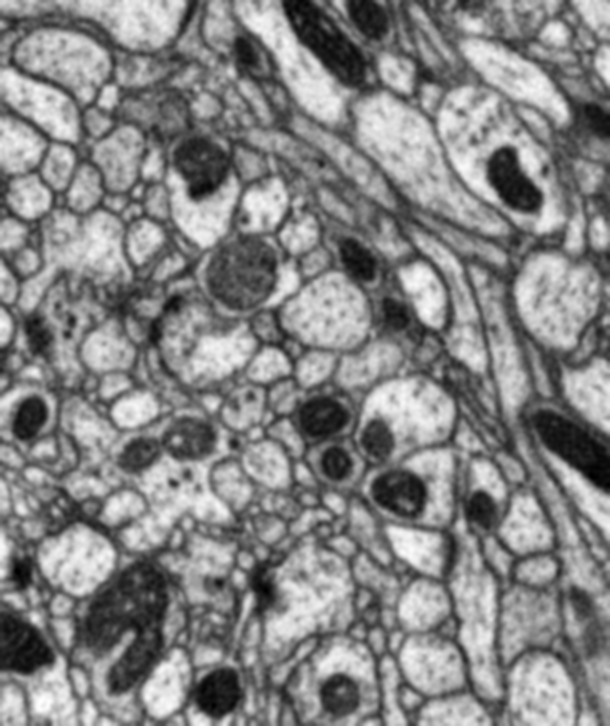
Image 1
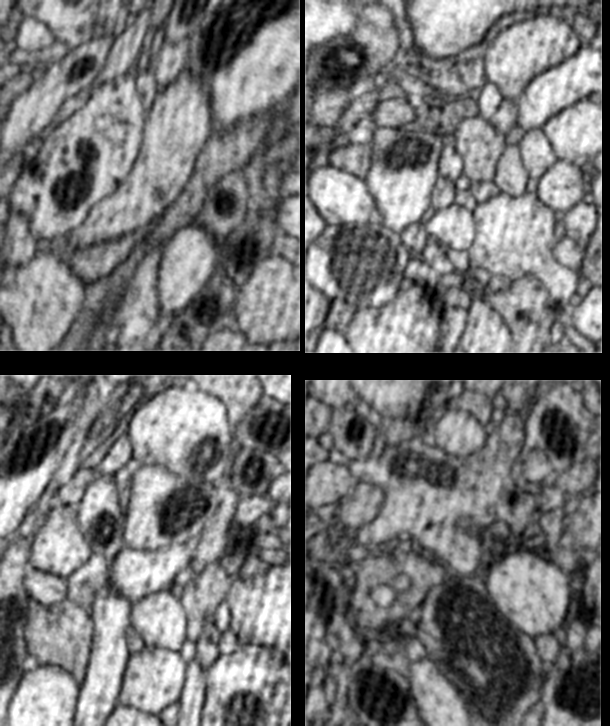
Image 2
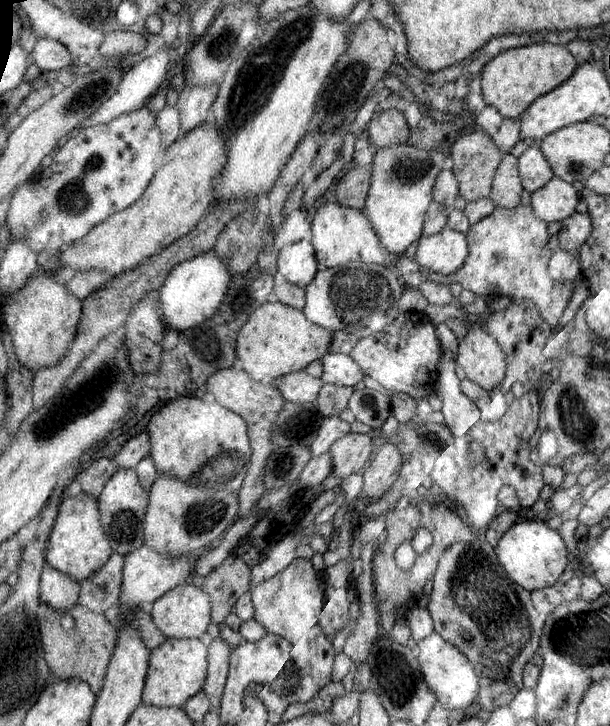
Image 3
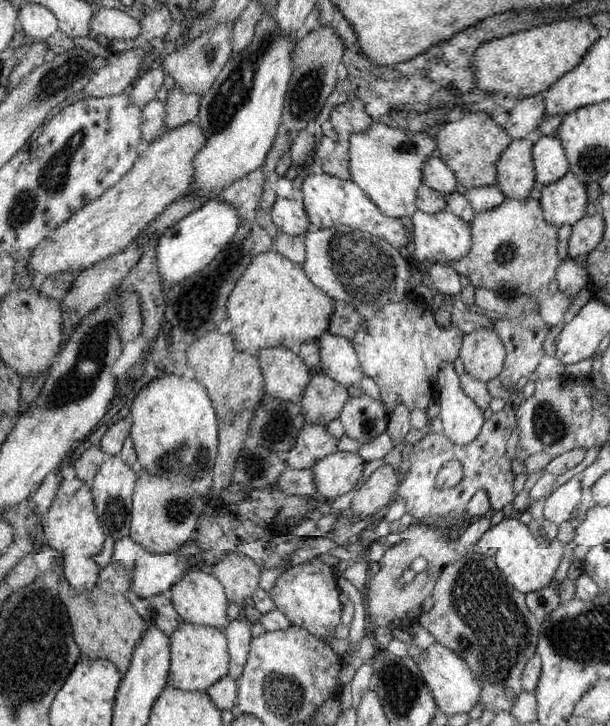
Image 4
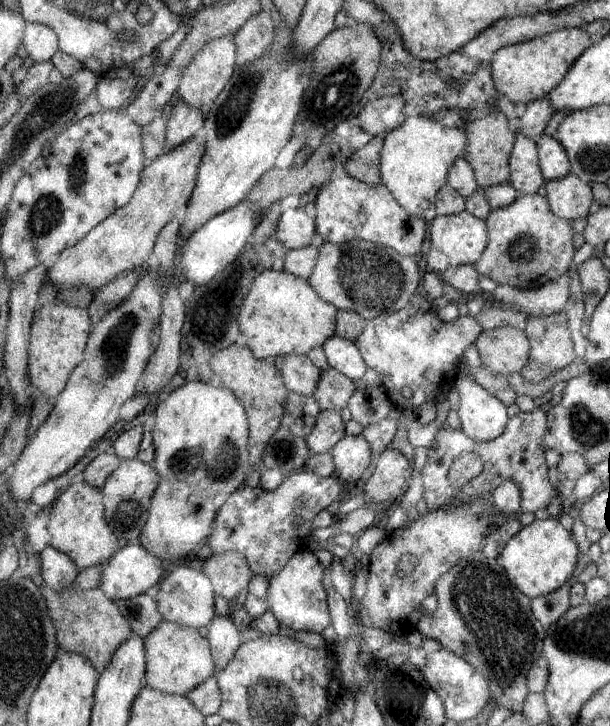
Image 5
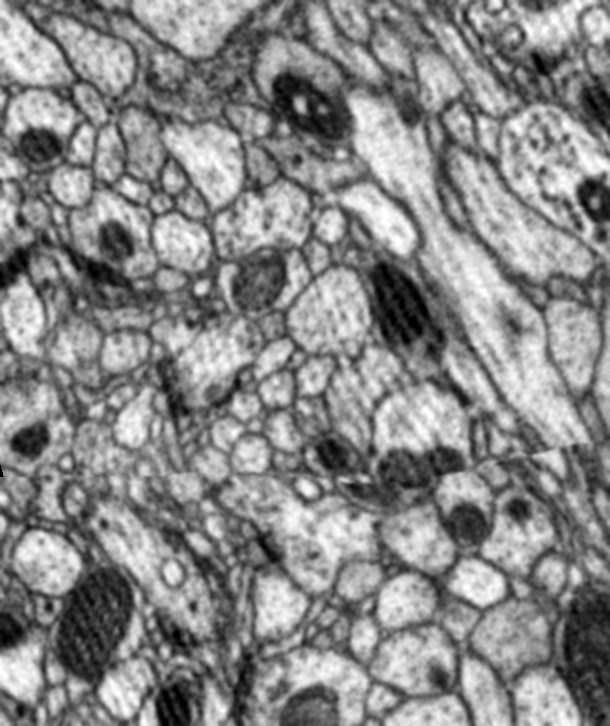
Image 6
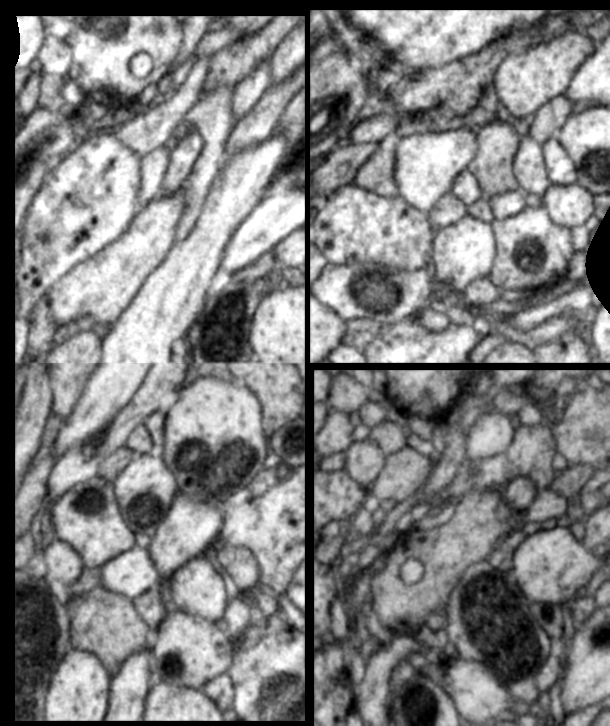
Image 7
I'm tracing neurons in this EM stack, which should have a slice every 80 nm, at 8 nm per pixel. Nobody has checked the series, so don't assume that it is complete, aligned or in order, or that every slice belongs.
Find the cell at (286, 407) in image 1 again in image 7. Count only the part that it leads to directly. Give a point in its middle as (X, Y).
(347, 394)

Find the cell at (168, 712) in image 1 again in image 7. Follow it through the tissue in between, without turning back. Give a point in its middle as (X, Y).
(480, 696)

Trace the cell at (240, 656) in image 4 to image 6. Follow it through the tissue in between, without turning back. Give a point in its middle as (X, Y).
(363, 635)

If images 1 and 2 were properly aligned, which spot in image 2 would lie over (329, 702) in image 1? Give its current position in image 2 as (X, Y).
(253, 716)

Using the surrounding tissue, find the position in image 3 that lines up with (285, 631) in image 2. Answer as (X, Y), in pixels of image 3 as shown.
(298, 627)

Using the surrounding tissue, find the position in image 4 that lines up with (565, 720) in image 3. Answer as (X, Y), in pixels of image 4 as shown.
(561, 724)

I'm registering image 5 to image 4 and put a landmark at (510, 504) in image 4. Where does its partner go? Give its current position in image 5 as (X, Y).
(545, 504)

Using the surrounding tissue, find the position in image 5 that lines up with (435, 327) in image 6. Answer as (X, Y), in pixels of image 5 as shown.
(179, 335)

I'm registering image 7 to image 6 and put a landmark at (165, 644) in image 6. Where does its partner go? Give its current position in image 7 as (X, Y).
(424, 641)

